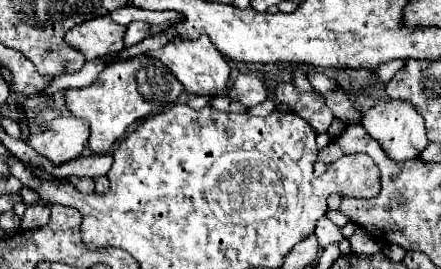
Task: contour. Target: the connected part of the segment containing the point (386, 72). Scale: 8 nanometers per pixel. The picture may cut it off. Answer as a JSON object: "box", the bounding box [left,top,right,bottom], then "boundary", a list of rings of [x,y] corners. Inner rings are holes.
{"box":[374,59,406,81],"boundary":[[[396,59],[396,61],[388,61],[386,65],[380,65],[380,67],[374,69],[374,71],[376,71],[378,79],[382,79],[382,81],[390,81],[400,69],[404,69],[404,65],[406,65],[406,61]]]}

